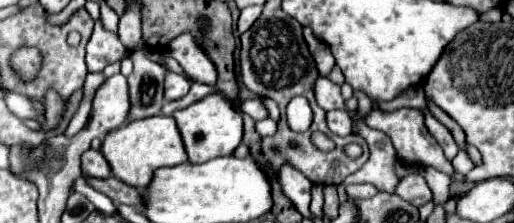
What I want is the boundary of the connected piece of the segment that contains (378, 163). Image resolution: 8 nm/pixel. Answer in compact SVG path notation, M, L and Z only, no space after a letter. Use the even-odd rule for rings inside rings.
M364 118L356 120L356 134L362 136L368 146L370 146L370 160L352 176L348 176L342 186L348 184L360 184L360 182L370 182L378 190L384 192L394 192L398 178L394 174L394 162L396 162L396 150L388 136L384 132L376 132L364 124Z

